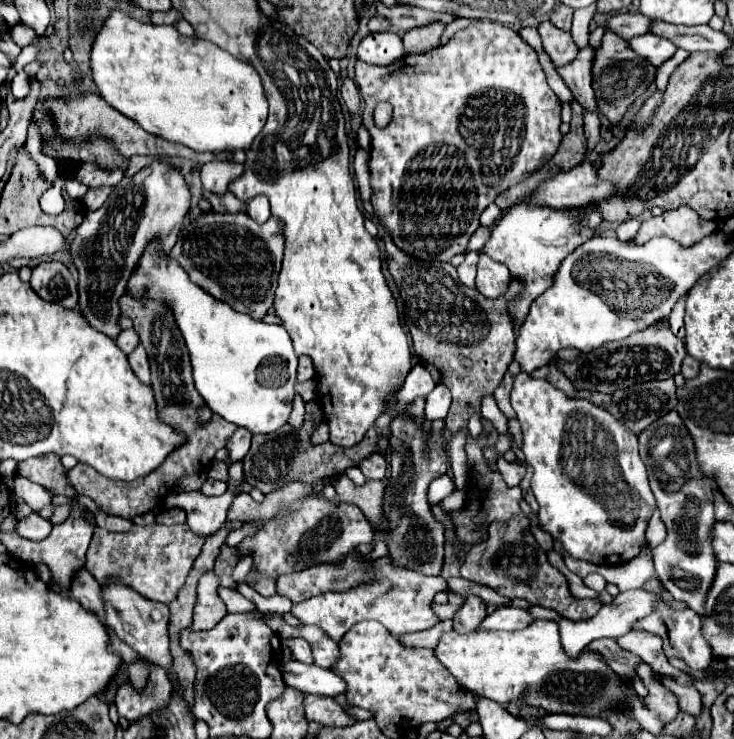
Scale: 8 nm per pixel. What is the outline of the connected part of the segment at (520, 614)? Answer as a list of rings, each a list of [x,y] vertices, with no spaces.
[[[497,607],[491,615],[487,615],[477,631],[493,631],[493,629],[505,629],[505,631],[515,631],[523,629],[533,621],[533,617],[525,609],[515,609],[515,607]]]

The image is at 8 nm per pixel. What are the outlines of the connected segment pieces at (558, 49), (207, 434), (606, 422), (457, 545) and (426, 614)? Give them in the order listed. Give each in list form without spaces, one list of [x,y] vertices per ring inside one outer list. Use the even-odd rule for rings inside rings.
[[[549,25],[549,27],[545,27],[545,33],[541,37],[545,41],[545,51],[549,53],[555,67],[563,67],[577,57],[577,47],[569,33]]]
[[[125,293],[119,299],[119,311],[121,311],[121,315],[125,315],[133,321],[133,329],[139,333],[141,343],[149,355],[151,389],[153,389],[155,401],[157,401],[157,415],[165,425],[169,425],[169,427],[173,425],[179,433],[183,433],[185,443],[179,445],[177,449],[173,449],[167,455],[167,459],[157,469],[153,469],[149,475],[135,479],[131,483],[103,477],[101,473],[97,473],[95,469],[91,469],[89,465],[83,465],[83,463],[77,463],[73,469],[69,469],[65,477],[77,493],[93,499],[107,515],[133,519],[137,515],[151,511],[155,505],[161,505],[163,499],[175,489],[179,479],[183,479],[187,475],[199,475],[201,471],[205,471],[211,465],[215,453],[227,445],[229,437],[239,427],[235,423],[225,421],[219,415],[211,415],[211,419],[207,423],[199,421],[199,413],[207,405],[205,405],[203,397],[199,395],[199,391],[195,389],[191,361],[189,361],[185,341],[173,321],[173,317],[167,313],[167,309],[163,309],[163,305],[139,305],[139,301],[135,301],[135,297]]]
[[[523,371],[515,377],[511,405],[521,423],[525,463],[535,469],[531,487],[539,503],[541,529],[561,541],[573,559],[615,565],[637,557],[645,545],[645,527],[655,511],[655,497],[649,489],[645,463],[639,457],[637,437],[603,407],[585,399],[571,399],[549,381],[533,379]]]
[[[481,417],[481,423],[483,423],[483,431],[477,439],[471,439],[471,435],[467,431],[465,453],[467,453],[467,465],[469,465],[469,483],[467,483],[465,507],[449,513],[449,519],[453,523],[453,535],[455,535],[455,543],[453,543],[455,551],[477,545],[481,541],[487,541],[487,527],[493,521],[509,521],[511,517],[521,513],[521,507],[519,507],[519,503],[523,501],[521,487],[507,487],[505,481],[501,479],[501,475],[489,467],[489,463],[483,455],[485,447],[491,447],[499,441],[499,431],[493,427],[493,423],[489,419]]]
[[[383,555],[375,561],[375,582],[371,585],[359,585],[351,587],[343,593],[321,593],[315,597],[309,597],[301,603],[295,603],[291,613],[309,625],[321,627],[333,641],[339,641],[347,629],[351,629],[355,623],[373,619],[379,621],[393,637],[403,637],[407,633],[425,631],[431,629],[431,625],[437,623],[437,617],[431,611],[431,603],[435,593],[445,591],[447,583],[443,577],[427,577],[419,571],[407,569],[405,565],[395,565],[387,555]]]

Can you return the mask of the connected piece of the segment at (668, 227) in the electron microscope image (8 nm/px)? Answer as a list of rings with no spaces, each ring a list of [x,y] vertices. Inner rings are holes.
[[[680,206],[665,211],[659,217],[649,217],[641,223],[641,229],[631,239],[635,245],[643,245],[653,237],[669,237],[683,247],[691,247],[718,228],[716,221],[702,220],[693,209]]]

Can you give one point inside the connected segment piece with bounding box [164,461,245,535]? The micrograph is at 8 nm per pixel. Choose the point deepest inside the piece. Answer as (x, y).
(205, 513)

